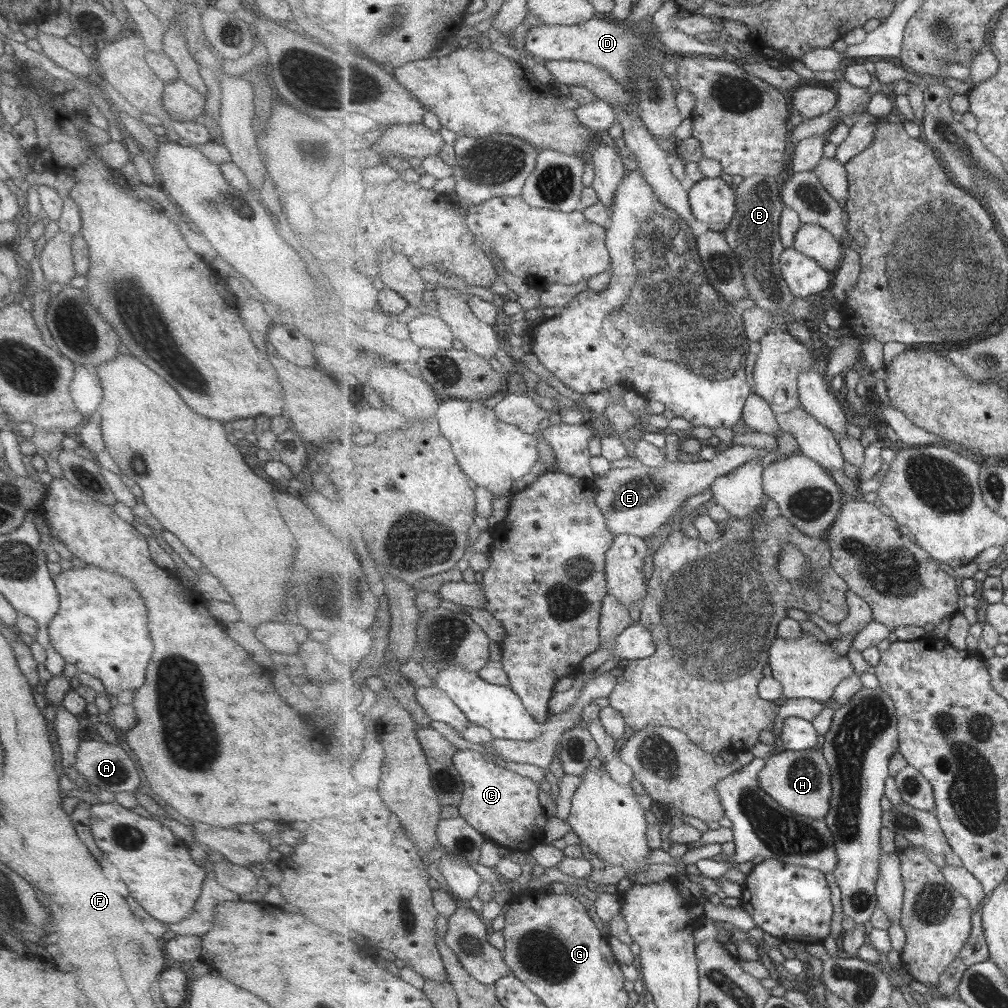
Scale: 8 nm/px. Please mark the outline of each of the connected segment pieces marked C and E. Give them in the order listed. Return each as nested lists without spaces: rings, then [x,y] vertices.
[[[459,749],[455,756],[457,771],[463,781],[463,800],[458,806],[459,814],[473,828],[501,847],[530,852],[546,843],[548,811],[540,801],[539,783],[521,774],[489,762],[481,752]]]
[[[733,445],[722,447],[713,460],[667,461],[663,467],[650,467],[638,462],[634,467],[611,469],[603,476],[594,477],[596,501],[613,533],[627,533],[645,538],[659,532],[687,498],[711,489],[716,478],[737,470],[749,460],[763,458],[767,454],[769,451],[763,448]]]

